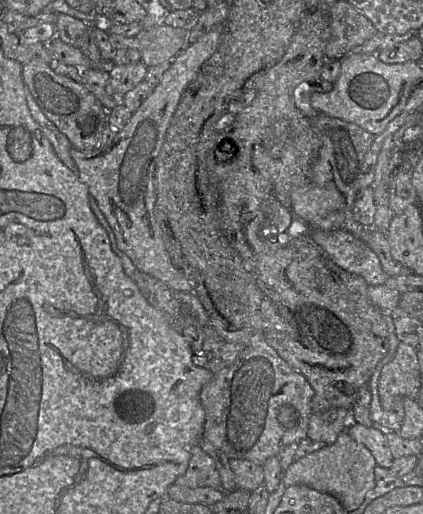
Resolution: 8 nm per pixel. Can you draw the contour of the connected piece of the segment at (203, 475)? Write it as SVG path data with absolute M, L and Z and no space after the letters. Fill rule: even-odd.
M198 444L191 447L190 453L186 472L173 484L189 488L220 488L220 478L214 460L204 453Z

